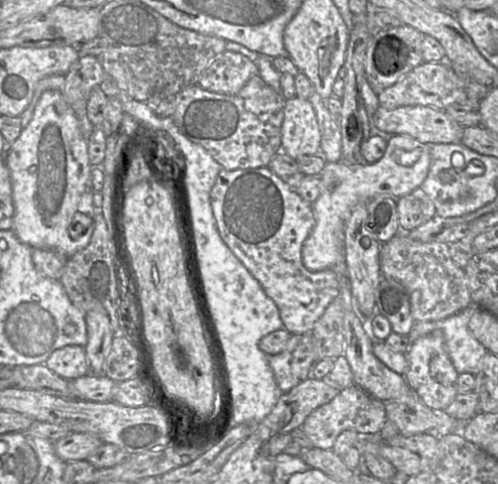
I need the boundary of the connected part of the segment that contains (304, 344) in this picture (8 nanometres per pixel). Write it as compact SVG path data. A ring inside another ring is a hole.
M311 333L290 335L284 350L268 356L268 363L282 393L308 379L314 364Z

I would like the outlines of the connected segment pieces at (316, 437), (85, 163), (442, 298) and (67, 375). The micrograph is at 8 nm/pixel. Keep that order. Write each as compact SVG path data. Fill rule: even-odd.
M355 384L340 390L328 403L313 410L301 426L313 448L331 450L338 435L353 430L360 437L378 437L386 422L385 403L369 396Z
M60 90L42 93L33 117L9 146L5 163L10 172L14 215L12 230L20 241L32 248L53 249L69 257L85 248L95 228L91 170L87 140L82 135L76 115Z
M399 232L381 244L379 265L382 277L395 279L405 288L414 322L443 320L468 307L472 302L468 279L451 258L449 244L412 240L407 233Z
M68 345L55 350L45 364L66 380L75 380L91 373L85 348L78 345Z

